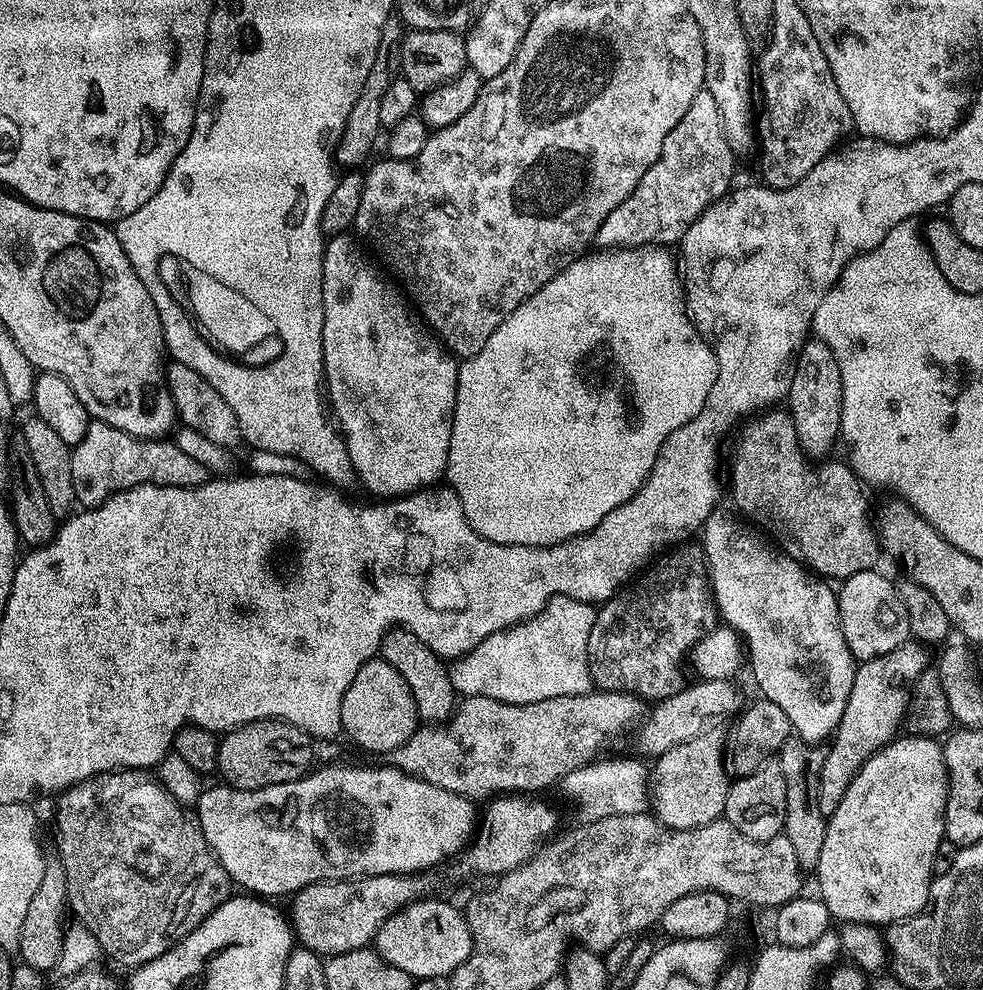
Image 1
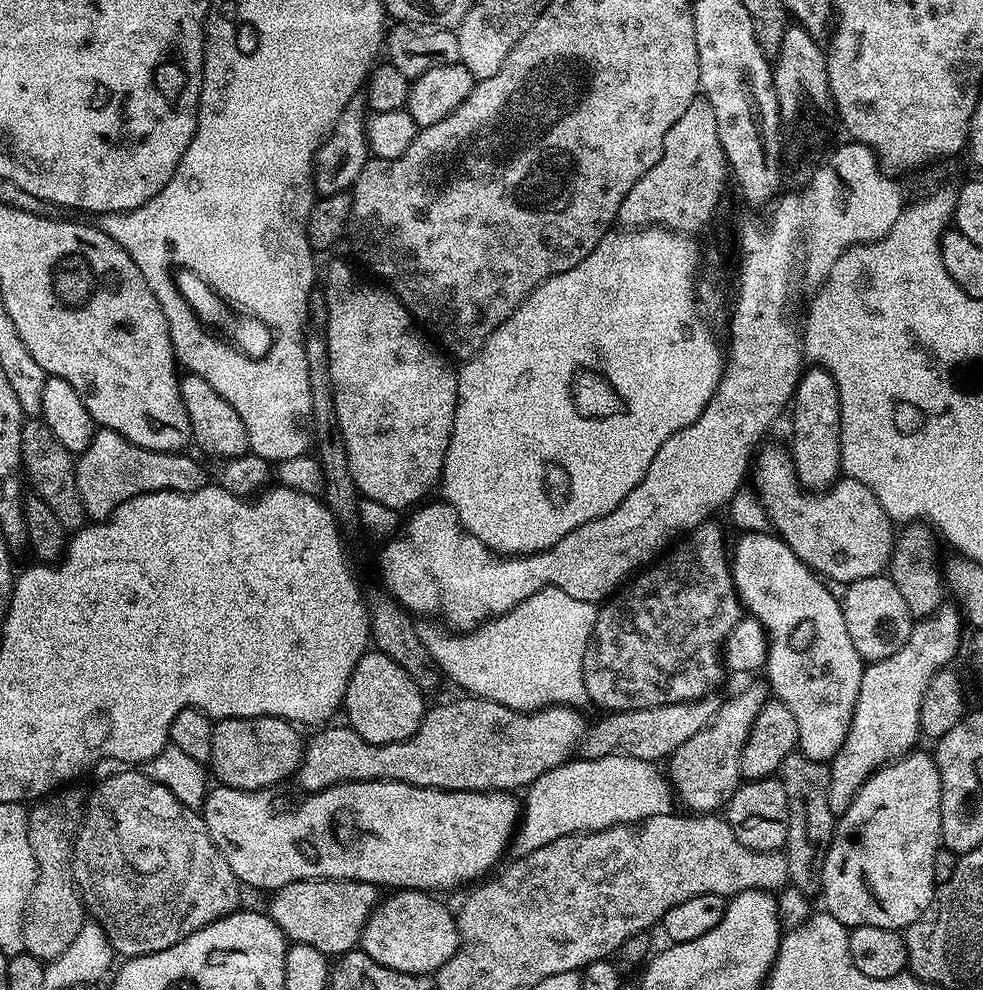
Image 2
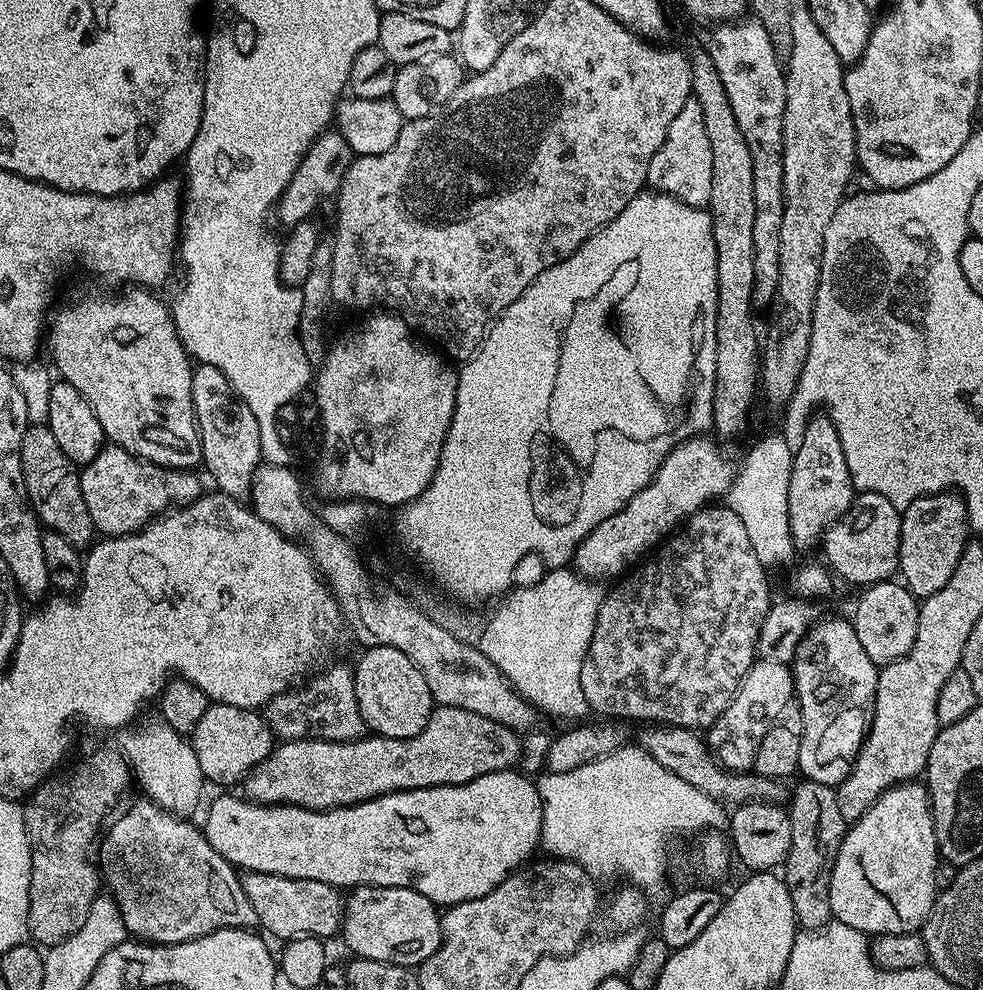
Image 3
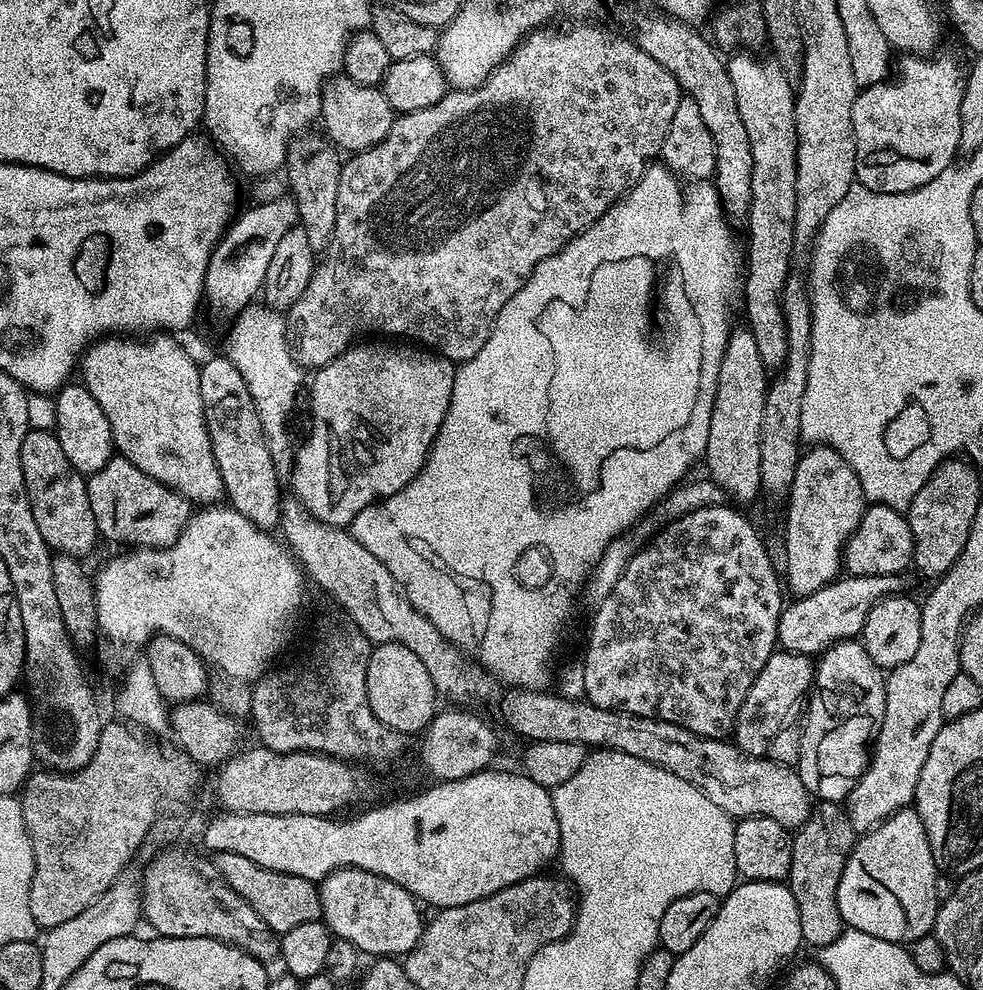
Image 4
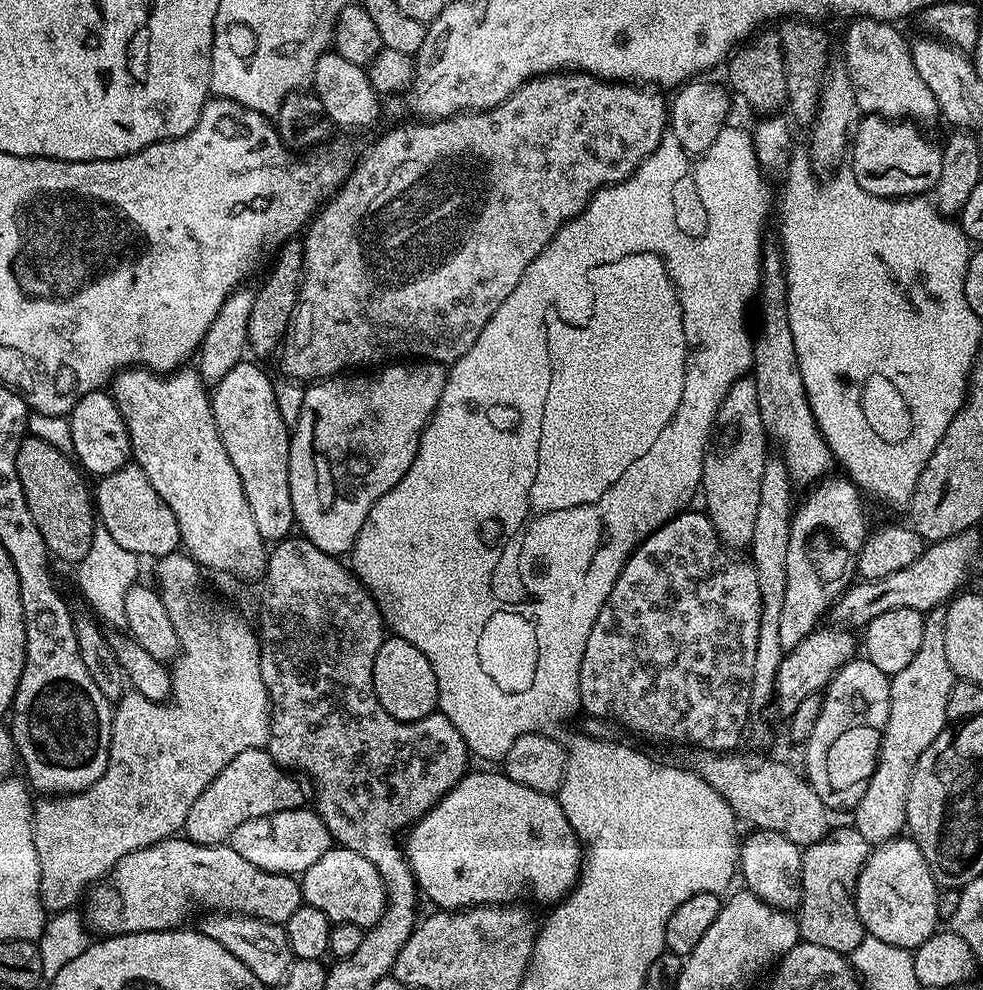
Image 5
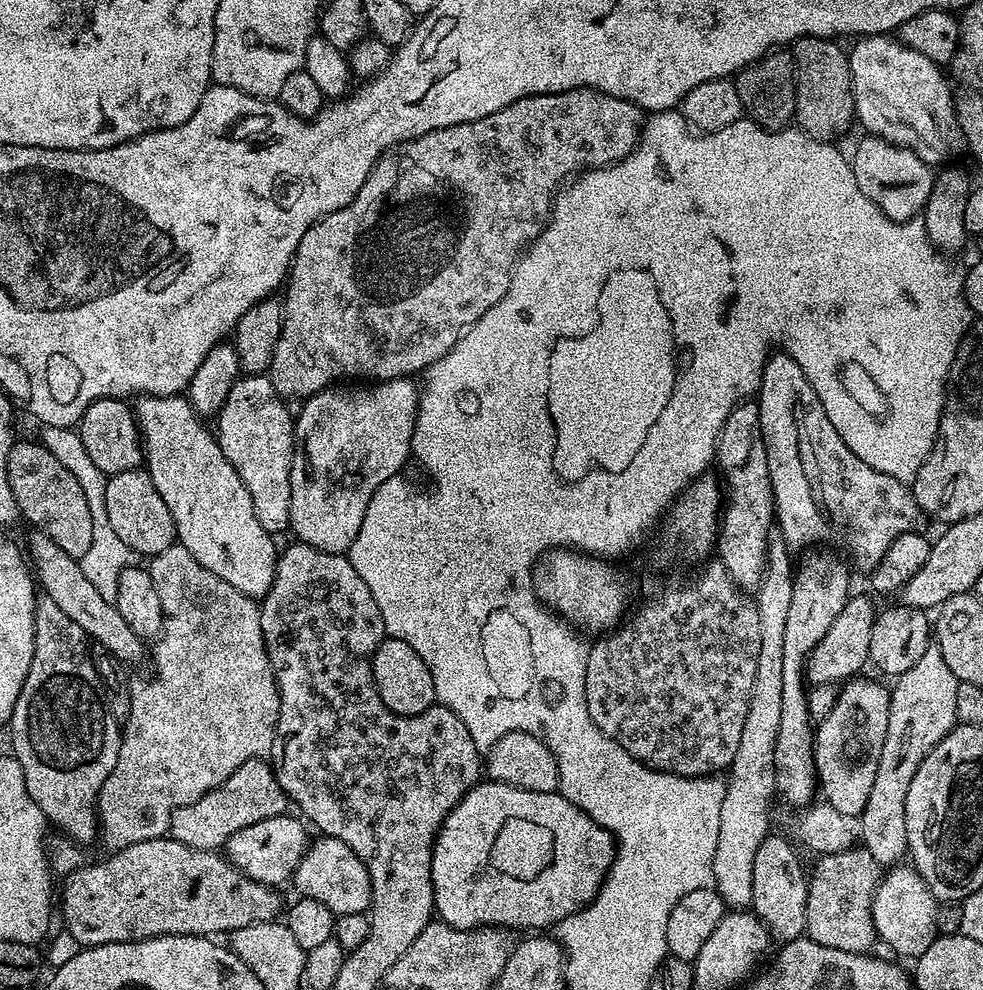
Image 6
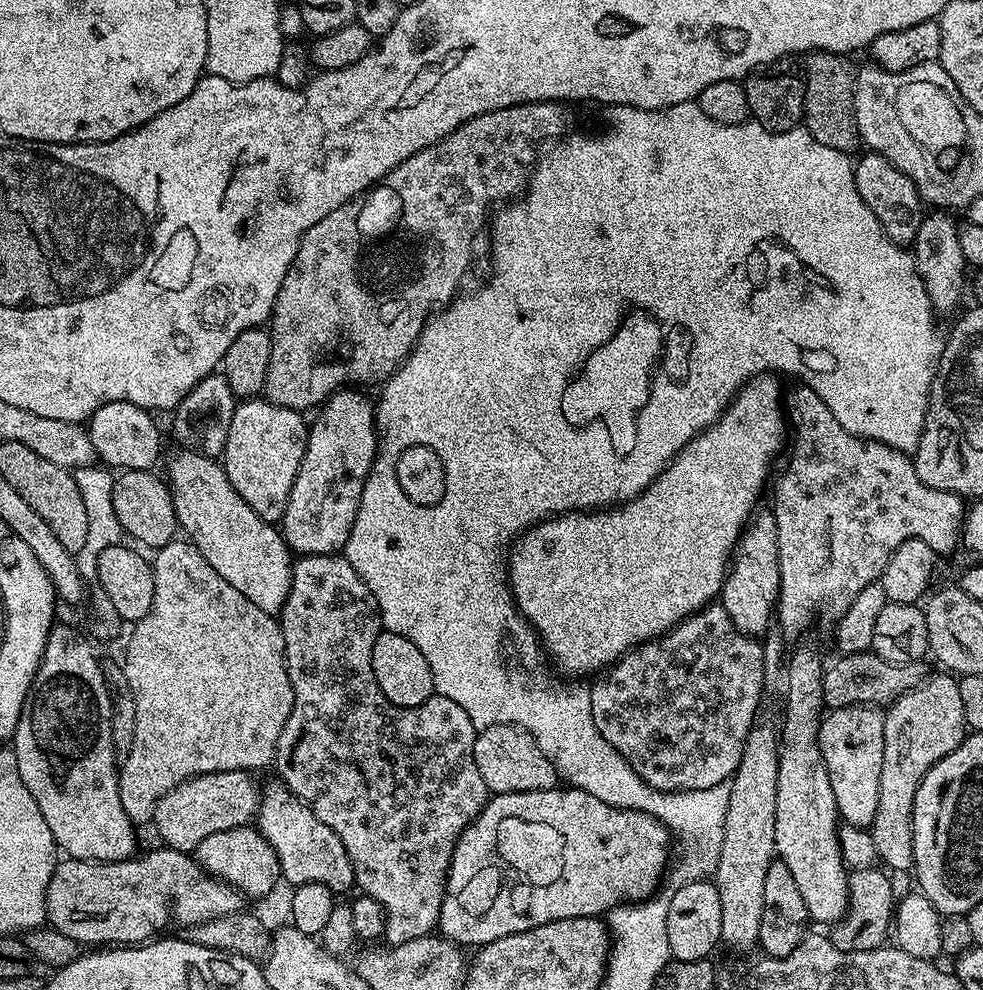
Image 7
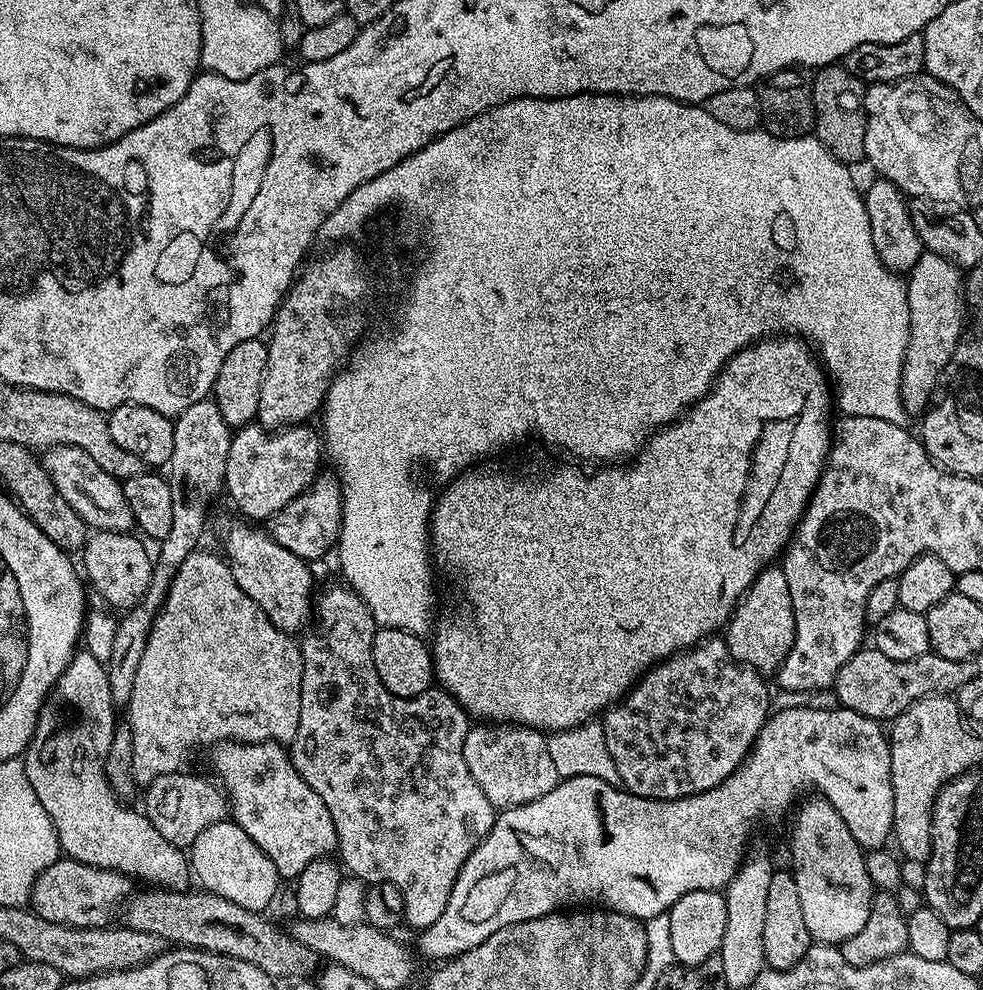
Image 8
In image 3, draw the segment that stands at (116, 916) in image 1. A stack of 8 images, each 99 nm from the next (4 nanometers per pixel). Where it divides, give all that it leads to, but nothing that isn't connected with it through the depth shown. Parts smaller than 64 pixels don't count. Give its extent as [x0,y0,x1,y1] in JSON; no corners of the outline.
[106,798,258,944]

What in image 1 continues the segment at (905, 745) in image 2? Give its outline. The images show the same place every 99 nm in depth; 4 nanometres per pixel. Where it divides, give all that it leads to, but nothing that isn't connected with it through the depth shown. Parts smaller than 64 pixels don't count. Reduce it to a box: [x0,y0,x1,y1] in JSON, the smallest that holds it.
[814,642,929,817]

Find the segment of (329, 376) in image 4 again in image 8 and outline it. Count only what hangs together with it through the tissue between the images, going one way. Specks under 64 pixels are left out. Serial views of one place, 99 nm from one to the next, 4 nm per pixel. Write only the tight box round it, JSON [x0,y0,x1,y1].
[267,470,342,562]

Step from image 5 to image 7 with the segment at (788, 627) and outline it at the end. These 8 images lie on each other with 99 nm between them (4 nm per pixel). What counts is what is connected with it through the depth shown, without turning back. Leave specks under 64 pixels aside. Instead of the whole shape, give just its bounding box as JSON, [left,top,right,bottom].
[774,648,850,926]

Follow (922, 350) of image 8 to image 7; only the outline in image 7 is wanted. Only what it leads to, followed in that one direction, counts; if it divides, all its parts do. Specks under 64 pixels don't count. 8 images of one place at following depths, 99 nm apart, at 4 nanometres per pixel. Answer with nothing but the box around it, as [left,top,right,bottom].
[910,210,966,313]

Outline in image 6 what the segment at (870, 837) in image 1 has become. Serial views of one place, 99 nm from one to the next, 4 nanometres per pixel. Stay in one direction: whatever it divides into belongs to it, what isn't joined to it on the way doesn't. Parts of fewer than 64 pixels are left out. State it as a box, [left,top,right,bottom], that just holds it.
[872,866,937,958]

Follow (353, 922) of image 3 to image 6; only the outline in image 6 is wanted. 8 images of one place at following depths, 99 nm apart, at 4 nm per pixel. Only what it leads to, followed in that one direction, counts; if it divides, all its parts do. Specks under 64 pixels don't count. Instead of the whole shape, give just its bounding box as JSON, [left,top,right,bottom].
[295,834,372,917]

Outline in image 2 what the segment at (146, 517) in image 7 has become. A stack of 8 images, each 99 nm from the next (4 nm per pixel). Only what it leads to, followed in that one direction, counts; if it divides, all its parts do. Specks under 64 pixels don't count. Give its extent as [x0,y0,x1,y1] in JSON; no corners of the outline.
[75,428,205,522]

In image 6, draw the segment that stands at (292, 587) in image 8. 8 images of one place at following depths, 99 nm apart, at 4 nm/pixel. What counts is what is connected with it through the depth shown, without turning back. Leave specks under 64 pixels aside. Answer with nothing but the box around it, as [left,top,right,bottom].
[136,395,278,598]

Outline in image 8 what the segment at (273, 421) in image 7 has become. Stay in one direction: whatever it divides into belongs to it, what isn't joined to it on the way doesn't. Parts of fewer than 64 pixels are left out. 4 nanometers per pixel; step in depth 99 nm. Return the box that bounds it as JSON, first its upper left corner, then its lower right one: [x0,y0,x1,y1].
[224,422,322,522]

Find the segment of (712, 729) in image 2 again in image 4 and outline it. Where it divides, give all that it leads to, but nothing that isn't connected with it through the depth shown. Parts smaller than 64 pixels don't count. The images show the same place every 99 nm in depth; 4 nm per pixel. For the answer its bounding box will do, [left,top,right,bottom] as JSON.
[730,650,814,757]

